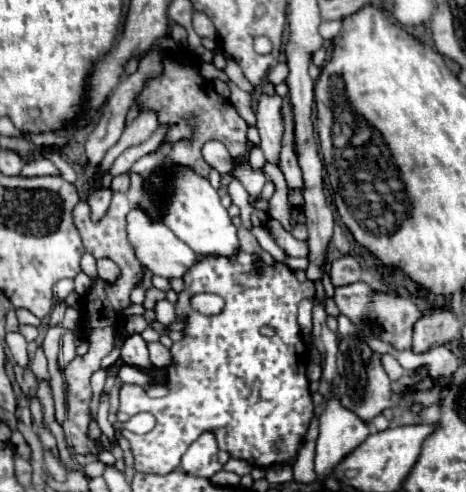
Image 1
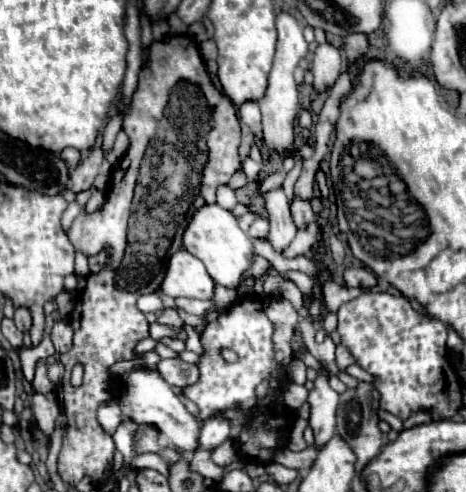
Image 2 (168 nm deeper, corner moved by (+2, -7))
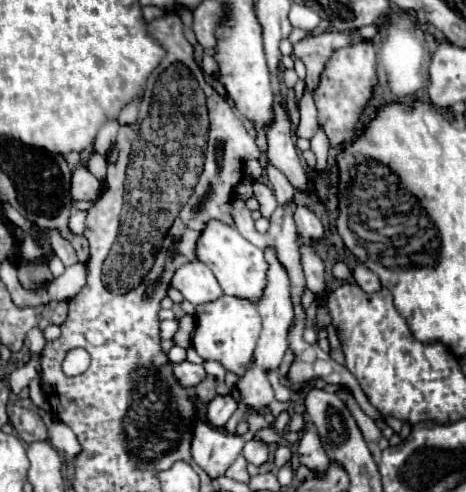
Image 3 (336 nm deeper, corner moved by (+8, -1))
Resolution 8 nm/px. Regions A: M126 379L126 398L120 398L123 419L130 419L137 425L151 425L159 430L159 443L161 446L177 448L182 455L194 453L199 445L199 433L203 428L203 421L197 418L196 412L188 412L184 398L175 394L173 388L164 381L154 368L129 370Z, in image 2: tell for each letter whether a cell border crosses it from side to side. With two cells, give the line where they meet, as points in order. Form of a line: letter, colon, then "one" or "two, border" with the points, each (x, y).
A: one

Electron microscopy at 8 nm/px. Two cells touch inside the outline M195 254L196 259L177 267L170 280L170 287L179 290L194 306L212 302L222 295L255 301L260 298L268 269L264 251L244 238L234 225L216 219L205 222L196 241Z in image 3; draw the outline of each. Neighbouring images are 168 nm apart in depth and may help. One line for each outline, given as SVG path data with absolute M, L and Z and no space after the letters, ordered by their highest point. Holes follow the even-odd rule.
M212 219L205 222L200 237L196 241L196 259L204 262L214 273L223 295L248 298L257 301L260 298L266 279L266 263L263 249L249 242L234 225Z
M197 259L177 267L170 280L170 287L179 290L194 306L212 302L223 295L212 270Z

